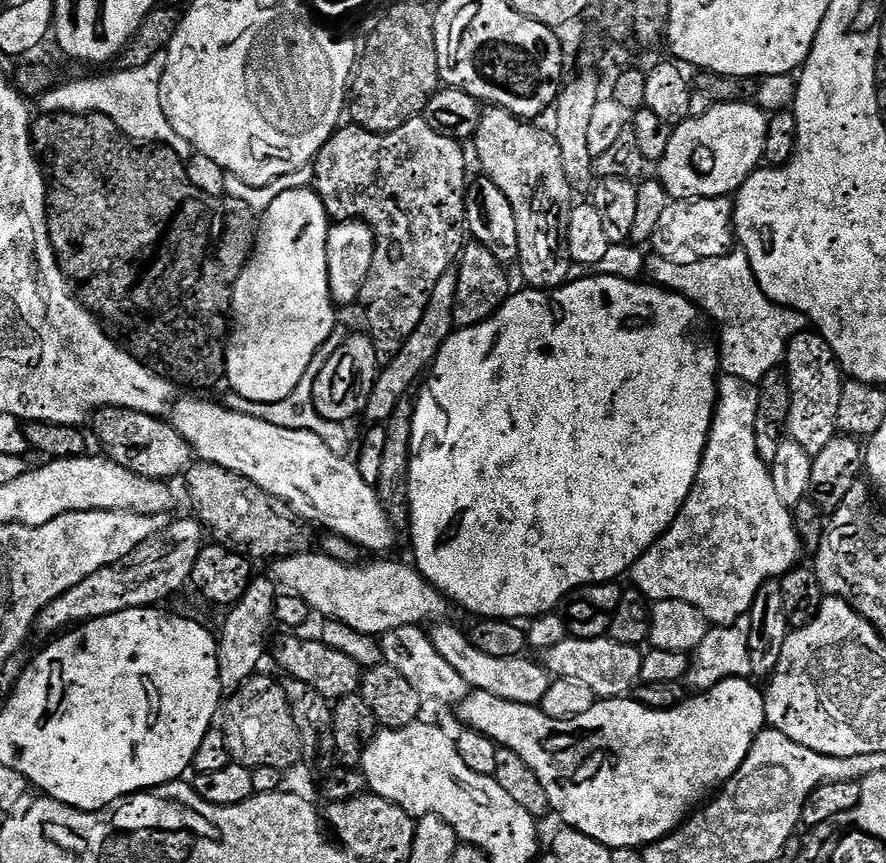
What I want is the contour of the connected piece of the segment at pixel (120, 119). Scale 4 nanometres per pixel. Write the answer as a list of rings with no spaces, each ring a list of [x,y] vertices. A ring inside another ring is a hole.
[[[163,55],[150,58],[146,66],[122,70],[118,76],[109,80],[80,80],[66,88],[53,87],[44,93],[43,111],[48,114],[58,112],[100,112],[110,117],[120,128],[120,131],[133,142],[143,142],[148,146],[156,146],[161,142],[172,142],[177,139],[176,131],[172,129],[160,105],[160,83],[164,73],[165,57]]]

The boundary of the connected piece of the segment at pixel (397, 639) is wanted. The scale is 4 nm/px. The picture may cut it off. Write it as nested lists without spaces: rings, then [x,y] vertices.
[[[411,624],[395,628],[383,633],[378,643],[383,663],[398,670],[398,674],[402,674],[402,678],[406,678],[406,682],[410,682],[410,686],[418,690],[421,698],[428,699],[429,696],[432,700],[441,700],[444,704],[455,705],[469,695],[468,683],[446,662],[446,658],[442,658],[442,654],[438,654],[438,650],[434,650],[432,639],[423,627]]]

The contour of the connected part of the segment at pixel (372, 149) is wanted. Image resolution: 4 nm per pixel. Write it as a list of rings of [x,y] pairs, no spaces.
[[[417,118],[398,126],[393,132],[368,132],[365,128],[355,126],[341,127],[332,133],[332,137],[322,146],[312,164],[314,170],[314,191],[324,204],[329,217],[336,222],[363,222],[372,229],[372,237],[376,240],[374,260],[370,262],[370,274],[366,278],[366,286],[362,286],[362,294],[358,301],[359,307],[364,307],[364,316],[368,319],[367,331],[372,337],[372,344],[376,347],[377,357],[391,358],[402,350],[406,338],[418,330],[418,322],[422,322],[422,314],[426,314],[426,306],[430,302],[430,294],[434,294],[434,286],[438,286],[438,278],[446,274],[457,263],[460,249],[466,243],[466,225],[464,222],[464,193],[470,183],[468,176],[468,160],[464,157],[465,145],[454,138],[446,138],[434,130],[422,118]]]

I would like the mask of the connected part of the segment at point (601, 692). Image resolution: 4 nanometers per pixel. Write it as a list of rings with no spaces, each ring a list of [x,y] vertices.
[[[562,638],[553,648],[547,649],[546,656],[548,656],[546,668],[553,677],[590,686],[590,690],[597,698],[624,698],[637,687],[645,653],[640,648],[619,644],[611,638],[598,640]]]

